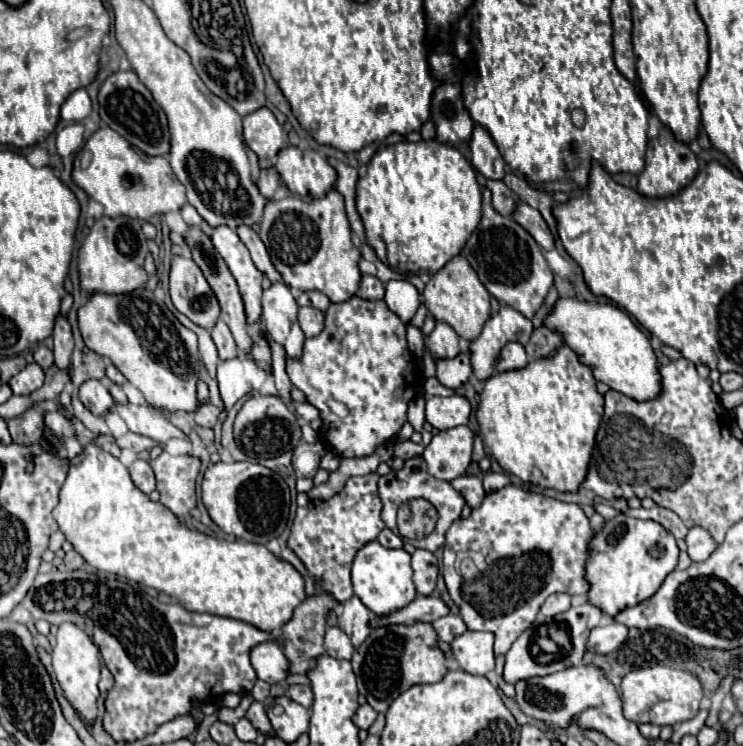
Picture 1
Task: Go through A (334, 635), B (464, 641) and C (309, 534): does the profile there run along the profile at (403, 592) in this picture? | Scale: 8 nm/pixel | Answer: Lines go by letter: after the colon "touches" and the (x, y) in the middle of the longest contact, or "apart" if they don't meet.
A: apart
B: apart
C: touches (352, 563)

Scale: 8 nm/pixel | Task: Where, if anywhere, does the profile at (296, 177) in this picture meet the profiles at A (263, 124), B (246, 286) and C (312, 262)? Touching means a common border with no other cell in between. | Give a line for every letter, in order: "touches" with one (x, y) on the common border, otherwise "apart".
A: touches (279, 150)
B: apart
C: touches (294, 195)

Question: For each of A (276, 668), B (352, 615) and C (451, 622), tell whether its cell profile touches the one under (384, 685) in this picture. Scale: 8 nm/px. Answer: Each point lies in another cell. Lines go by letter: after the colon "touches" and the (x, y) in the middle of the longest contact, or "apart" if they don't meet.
A: apart
B: touches (364, 639)
C: touches (434, 630)

